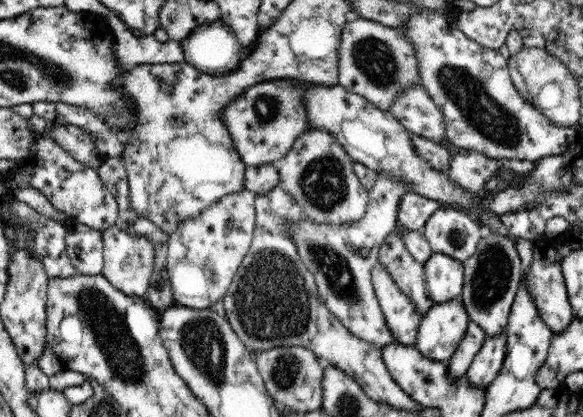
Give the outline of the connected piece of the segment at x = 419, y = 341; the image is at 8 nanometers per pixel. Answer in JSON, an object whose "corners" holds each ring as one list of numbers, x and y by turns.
{"corners":[[459,298,434,304,423,315,413,345,430,360,448,362,469,323,469,314]]}

